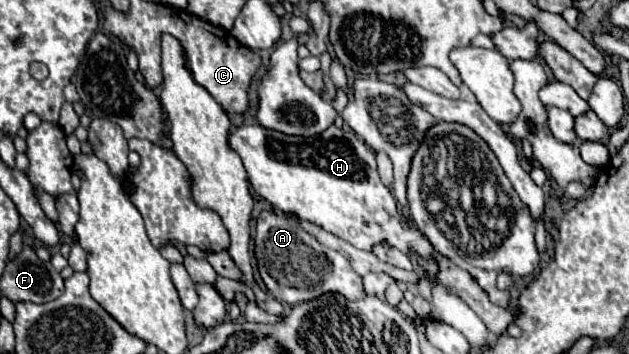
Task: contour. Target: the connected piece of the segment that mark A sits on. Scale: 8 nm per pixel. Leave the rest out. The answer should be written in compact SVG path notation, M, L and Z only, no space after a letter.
M268 209L262 211L256 223L254 253L268 293L282 303L298 305L326 293L340 293L350 301L356 301L364 295L362 277L352 269L350 261L338 251L320 245L320 241L298 223L294 213L276 215Z

